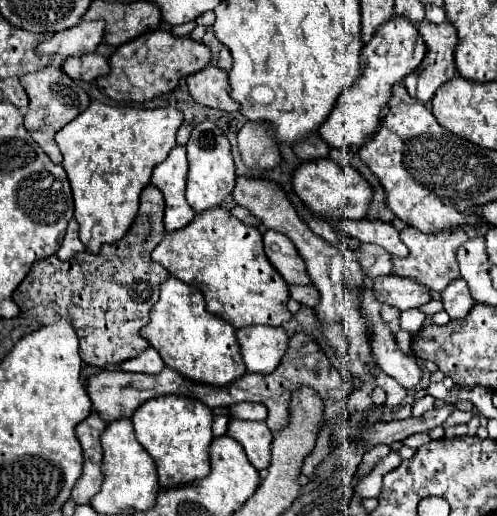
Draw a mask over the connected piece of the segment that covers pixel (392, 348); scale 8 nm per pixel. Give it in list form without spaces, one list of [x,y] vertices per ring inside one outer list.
[[[364,288],[362,294],[362,310],[370,318],[370,332],[372,332],[372,350],[378,366],[394,378],[402,388],[412,390],[422,382],[422,370],[414,358],[404,356],[398,346],[394,334],[390,334],[388,326],[380,318],[380,304],[376,302],[374,294]]]

